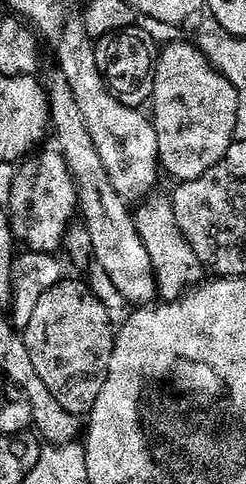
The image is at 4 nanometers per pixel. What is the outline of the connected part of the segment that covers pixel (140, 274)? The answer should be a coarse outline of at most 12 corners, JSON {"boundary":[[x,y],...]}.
{"boundary":[[43,76],[51,137],[77,187],[92,260],[126,303],[157,280],[130,206],[111,187],[75,94]]}

